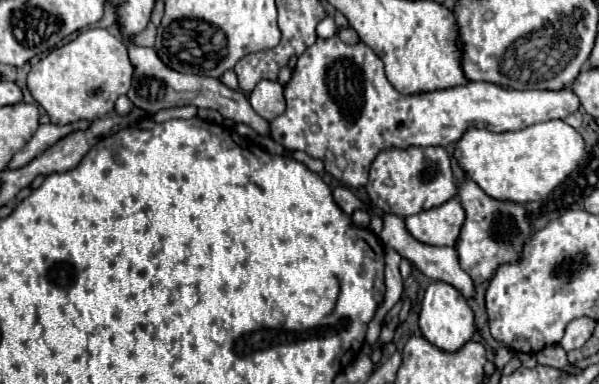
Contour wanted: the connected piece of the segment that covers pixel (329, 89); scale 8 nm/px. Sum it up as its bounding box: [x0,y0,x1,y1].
[270,35,580,189]

